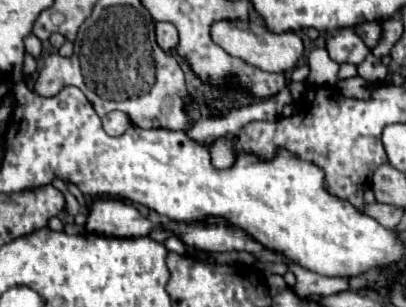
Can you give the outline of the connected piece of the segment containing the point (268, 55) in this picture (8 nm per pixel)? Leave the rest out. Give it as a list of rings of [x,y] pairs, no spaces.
[[[250,16],[248,22],[216,22],[210,30],[212,40],[224,48],[230,56],[242,58],[244,62],[264,70],[264,72],[288,72],[294,70],[296,62],[300,60],[300,56],[304,54],[304,44],[300,40],[300,36],[296,36],[294,32],[282,32],[282,34],[274,34],[270,32],[260,18]]]

